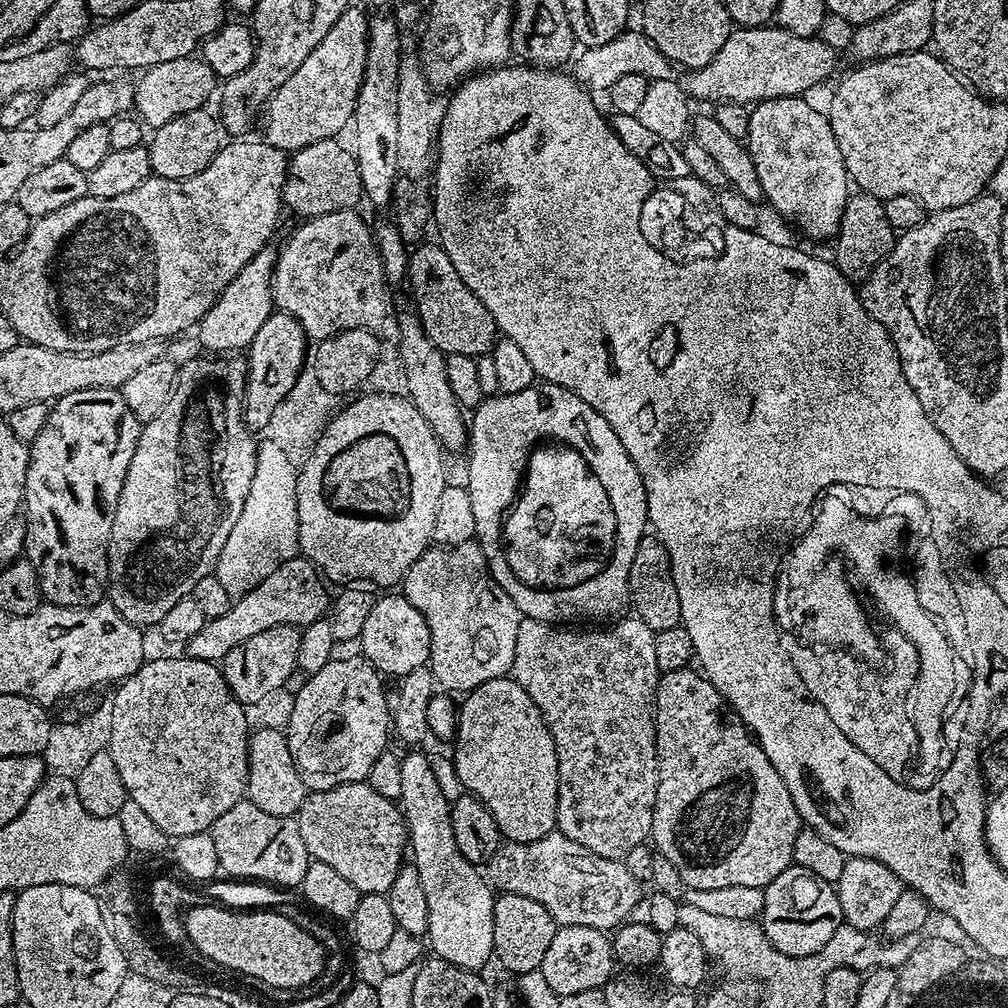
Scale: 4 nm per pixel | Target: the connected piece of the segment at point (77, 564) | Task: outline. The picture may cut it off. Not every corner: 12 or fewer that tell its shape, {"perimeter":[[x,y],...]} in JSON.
{"perimeter":[[74,390],[30,442],[22,552],[40,595],[105,599],[141,427]]}

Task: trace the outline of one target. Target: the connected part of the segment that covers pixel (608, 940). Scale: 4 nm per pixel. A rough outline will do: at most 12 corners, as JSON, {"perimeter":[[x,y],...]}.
{"perimeter":[[557,927],[540,971],[563,997],[603,989],[617,967],[603,928]]}

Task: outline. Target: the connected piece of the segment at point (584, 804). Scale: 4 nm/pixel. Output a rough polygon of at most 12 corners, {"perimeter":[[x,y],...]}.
{"perimeter":[[521,619],[510,676],[558,758],[556,828],[652,834],[656,633]]}

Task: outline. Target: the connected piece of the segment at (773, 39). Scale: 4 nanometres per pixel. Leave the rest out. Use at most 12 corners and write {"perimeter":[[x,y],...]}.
{"perimeter":[[733,27],[693,101],[755,106],[804,96],[832,72],[820,38]]}

